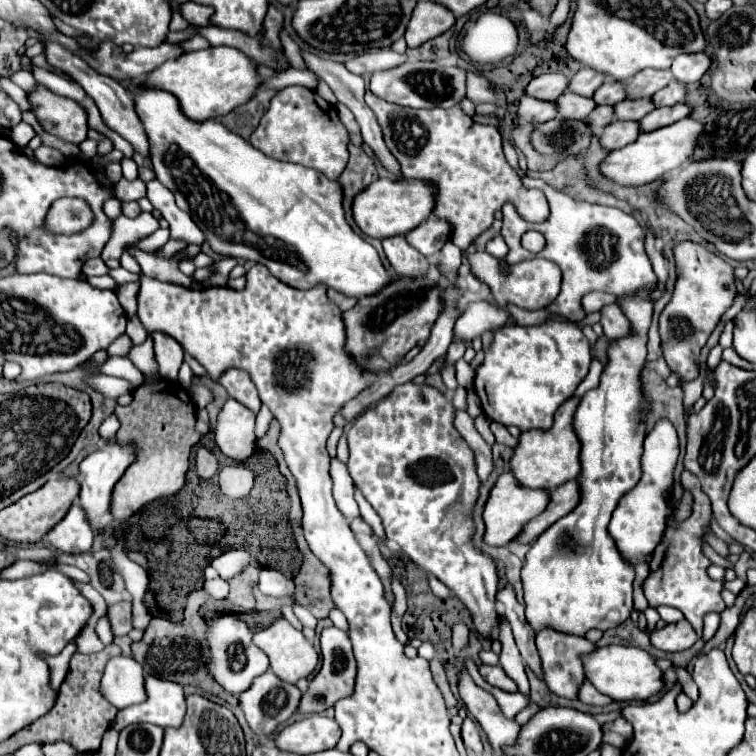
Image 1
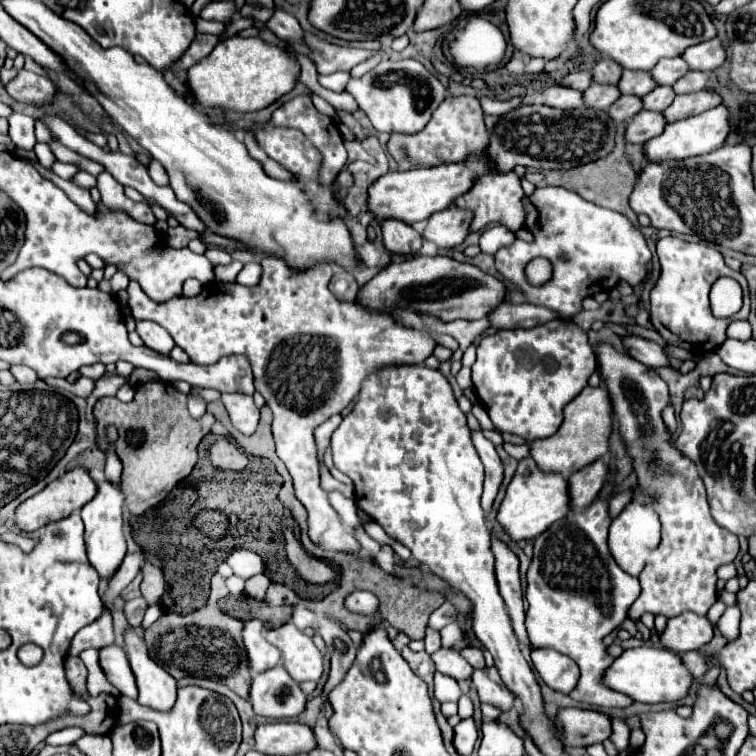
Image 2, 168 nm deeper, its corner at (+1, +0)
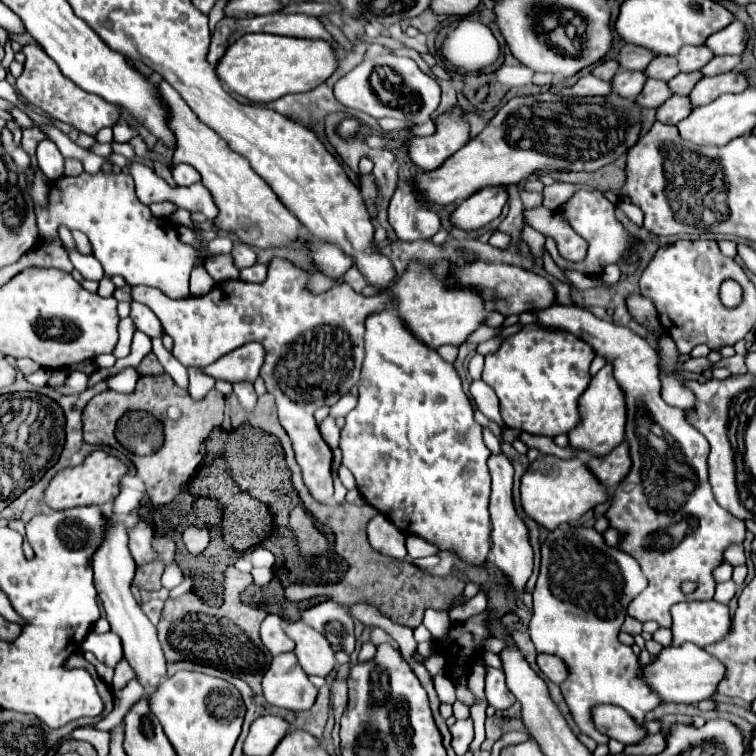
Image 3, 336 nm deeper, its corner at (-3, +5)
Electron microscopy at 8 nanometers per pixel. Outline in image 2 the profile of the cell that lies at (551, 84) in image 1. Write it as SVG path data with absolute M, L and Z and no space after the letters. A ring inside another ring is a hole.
M576 71L576 73L570 73L570 75L562 77L562 81L560 81L560 85L572 87L572 89L576 89L576 91L584 91L590 83L592 83L590 71Z

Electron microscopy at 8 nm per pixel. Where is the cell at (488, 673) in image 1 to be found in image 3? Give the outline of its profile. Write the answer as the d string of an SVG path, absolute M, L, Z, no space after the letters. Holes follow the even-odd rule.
M486 668L486 688L484 688L484 694L486 694L486 700L490 706L494 706L496 710L506 710L510 708L516 698L514 694L508 690L506 686L506 678L504 678L504 672L502 670L496 670L496 668Z

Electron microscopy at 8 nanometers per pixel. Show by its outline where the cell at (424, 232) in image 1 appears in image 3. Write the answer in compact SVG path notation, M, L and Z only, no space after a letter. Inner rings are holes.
M488 186L466 198L452 212L452 224L462 230L476 230L498 218L508 200L508 188Z

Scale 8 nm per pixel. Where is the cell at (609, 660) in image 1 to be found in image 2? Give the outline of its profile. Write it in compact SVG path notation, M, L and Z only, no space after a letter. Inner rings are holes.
M634 647L626 649L614 663L604 671L602 683L608 685L612 691L620 691L630 695L634 701L640 703L660 703L660 701L678 701L686 695L692 675L682 665L680 655L668 649L654 649L654 647Z

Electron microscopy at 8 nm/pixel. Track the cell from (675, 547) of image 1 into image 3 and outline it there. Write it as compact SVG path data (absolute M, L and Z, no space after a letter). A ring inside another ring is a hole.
M554 304L546 310L536 312L540 324L544 326L556 326L562 330L568 330L588 342L596 354L604 356L614 364L614 376L624 386L626 404L628 404L628 422L626 422L626 440L630 444L630 456L632 456L632 470L630 474L620 482L620 486L614 490L612 504L606 510L606 520L610 528L620 530L622 540L618 542L618 550L630 554L640 564L648 586L642 594L638 594L628 604L628 614L640 622L654 620L662 628L668 628L668 610L678 602L688 600L710 600L714 596L716 582L712 578L712 570L722 564L722 552L726 546L742 542L746 534L746 526L740 518L734 518L730 512L726 512L712 496L710 482L708 482L708 440L692 428L692 424L686 420L684 410L668 406L660 398L660 378L658 378L658 356L654 348L636 332L632 332L626 326L616 326L612 322L596 318L592 312L578 308L578 306L560 306ZM674 526L684 526L684 538L674 544ZM684 580L698 582L696 592L684 594L680 590L680 584Z

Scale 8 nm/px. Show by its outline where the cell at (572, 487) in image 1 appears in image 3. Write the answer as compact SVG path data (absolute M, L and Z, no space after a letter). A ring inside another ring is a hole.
M626 440L620 446L616 446L610 454L592 456L588 462L588 468L608 488L616 488L626 478L630 466L632 466L632 460L628 454L628 442Z

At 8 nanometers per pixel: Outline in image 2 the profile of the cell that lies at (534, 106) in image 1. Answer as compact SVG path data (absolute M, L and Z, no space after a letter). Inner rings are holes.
M548 87L542 91L542 105L560 107L560 109L574 109L582 105L582 93L570 87Z

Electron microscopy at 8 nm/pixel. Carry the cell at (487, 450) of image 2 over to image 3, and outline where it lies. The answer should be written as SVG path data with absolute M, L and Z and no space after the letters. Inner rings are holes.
M504 454L490 456L488 468L492 474L492 496L490 496L490 516L492 516L492 560L494 564L510 578L510 584L516 592L524 590L524 584L528 582L532 574L534 564L534 550L530 544L530 530L524 524L524 520L516 514L514 500L512 500L512 478L514 468L510 460Z

